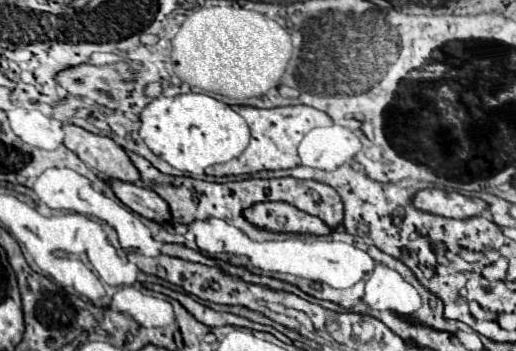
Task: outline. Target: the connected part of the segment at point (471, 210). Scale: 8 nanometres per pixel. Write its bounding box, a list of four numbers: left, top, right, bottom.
[413,189,489,219]

